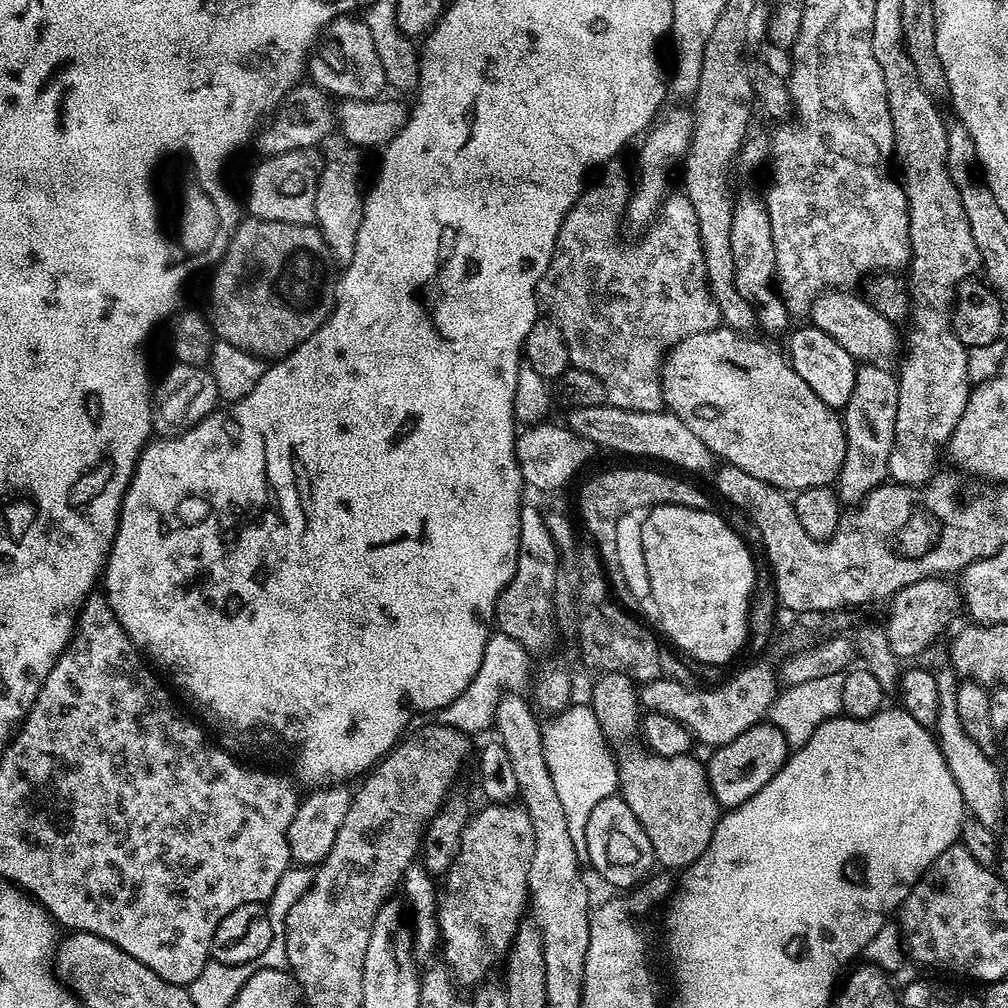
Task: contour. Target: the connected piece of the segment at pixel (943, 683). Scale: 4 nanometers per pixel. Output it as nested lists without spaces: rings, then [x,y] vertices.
[[[951,667],[935,669],[938,688],[938,718],[934,735],[946,766],[950,766],[950,774],[954,774],[954,782],[958,782],[958,790],[962,790],[962,802],[967,815],[971,819],[982,822],[982,826],[996,830],[1001,827],[1000,819],[1004,816],[1004,784],[1000,781],[1000,772],[992,765],[992,758],[984,753],[972,738],[962,730],[962,722],[958,718],[958,694],[956,685],[958,678]]]

